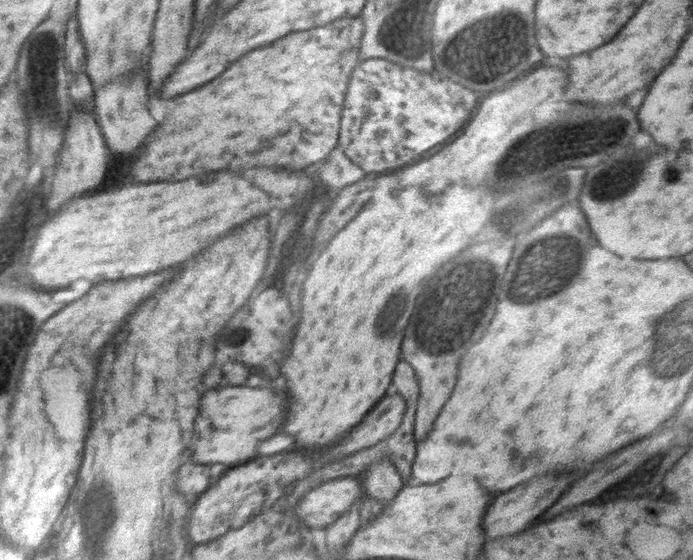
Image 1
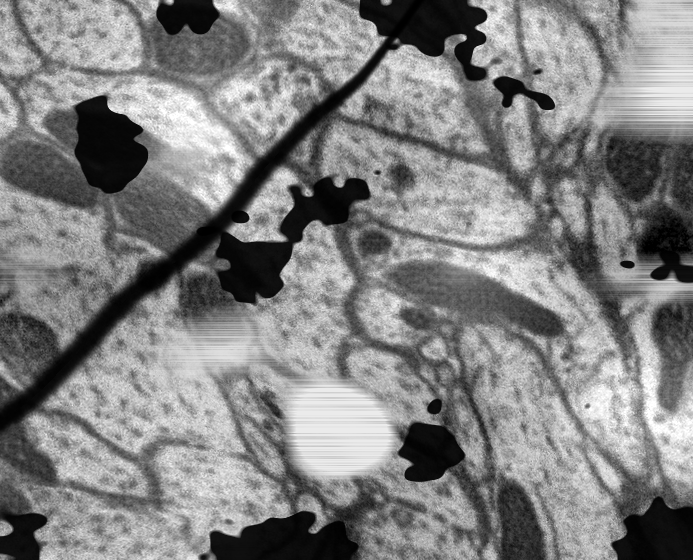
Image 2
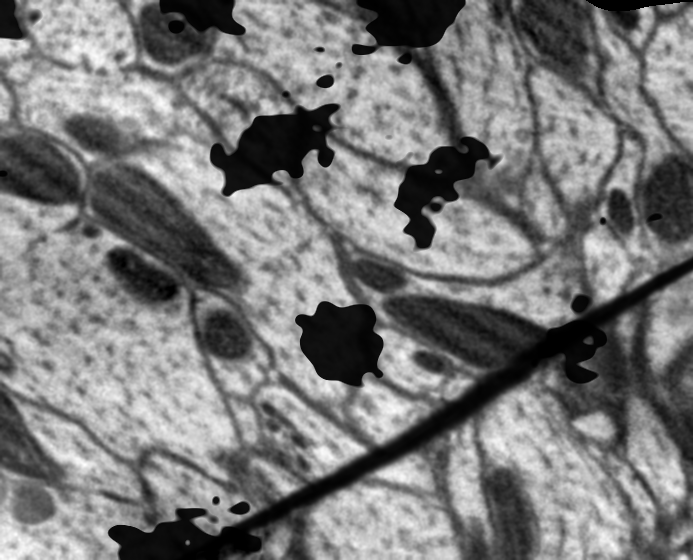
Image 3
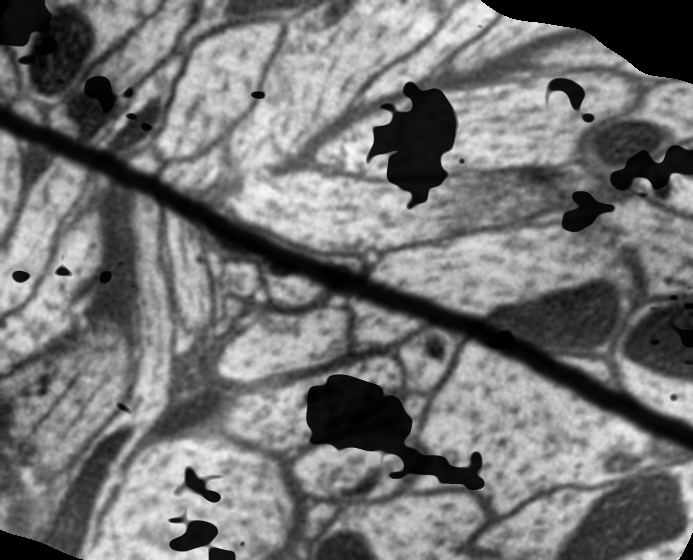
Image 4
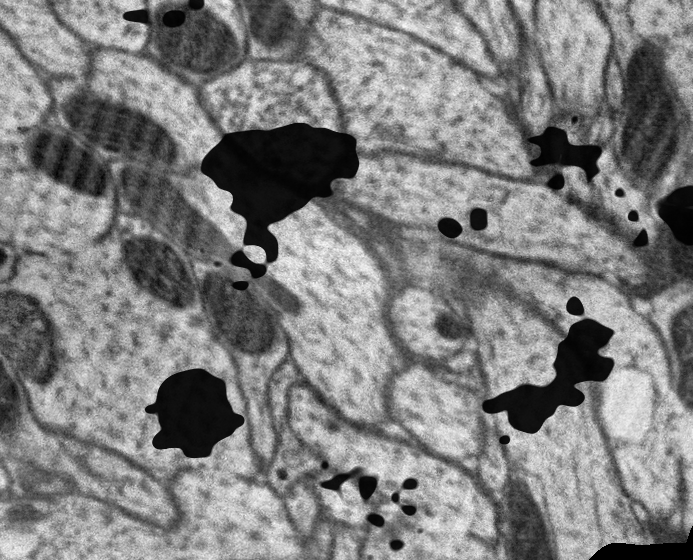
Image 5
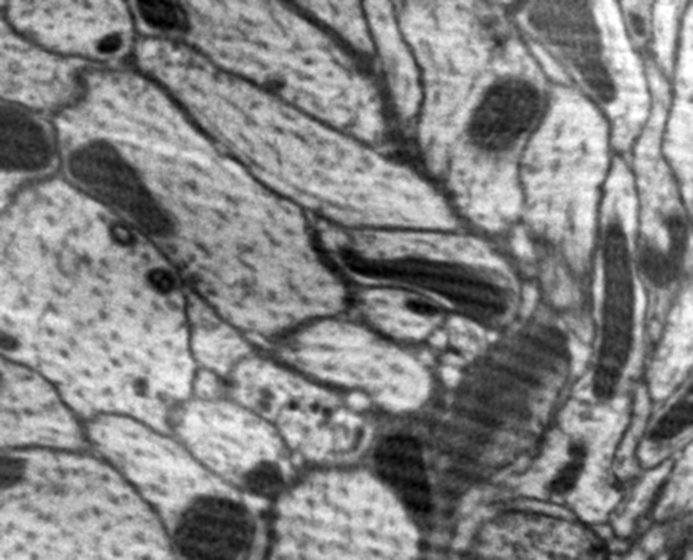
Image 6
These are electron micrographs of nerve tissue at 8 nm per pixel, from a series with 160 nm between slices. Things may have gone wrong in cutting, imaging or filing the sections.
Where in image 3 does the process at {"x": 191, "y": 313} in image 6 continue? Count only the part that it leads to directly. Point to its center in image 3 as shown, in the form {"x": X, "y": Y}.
{"x": 236, "y": 359}

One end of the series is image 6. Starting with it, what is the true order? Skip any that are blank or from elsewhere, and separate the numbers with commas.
6, 4, 3, 2, 5, 1

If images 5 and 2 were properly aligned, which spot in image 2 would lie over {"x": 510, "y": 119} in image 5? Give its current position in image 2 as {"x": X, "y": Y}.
{"x": 491, "y": 100}

